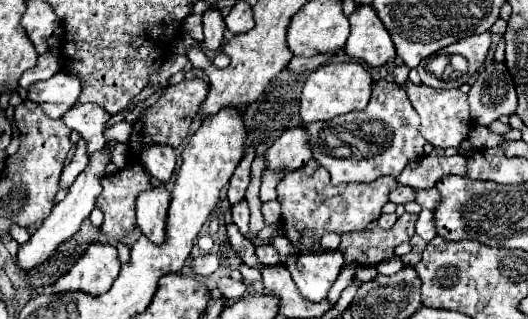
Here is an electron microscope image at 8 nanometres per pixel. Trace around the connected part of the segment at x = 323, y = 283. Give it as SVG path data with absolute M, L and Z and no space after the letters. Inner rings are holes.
M338 250L326 254L302 254L290 256L286 268L292 280L308 302L322 302L342 270L342 254Z

